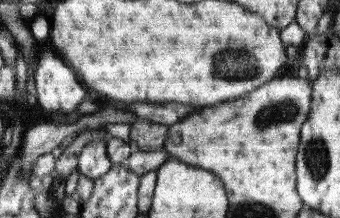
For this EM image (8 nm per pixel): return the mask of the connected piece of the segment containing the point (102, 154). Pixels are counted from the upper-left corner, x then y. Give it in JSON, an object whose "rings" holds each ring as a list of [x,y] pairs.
{"rings":[[[106,137],[88,142],[79,155],[77,164],[79,171],[93,181],[112,170],[113,164],[106,149],[107,140]]]}

